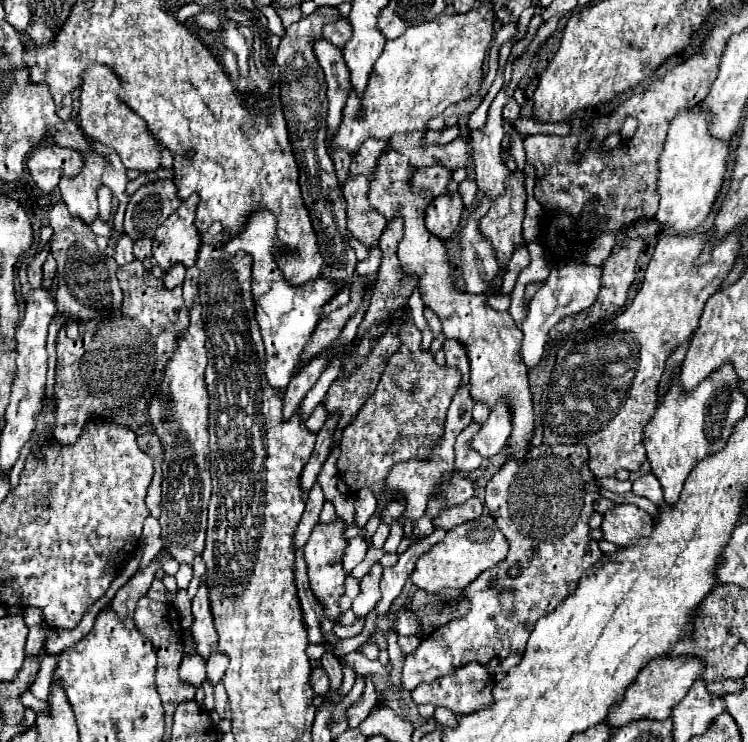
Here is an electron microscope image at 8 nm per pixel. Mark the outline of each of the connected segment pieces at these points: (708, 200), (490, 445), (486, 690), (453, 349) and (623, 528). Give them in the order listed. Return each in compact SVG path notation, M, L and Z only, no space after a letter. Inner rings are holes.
M690 106L688 110L680 110L680 114L672 120L666 146L660 154L658 166L658 188L660 188L660 208L656 220L660 224L674 226L676 232L690 232L698 228L708 212L714 206L714 200L722 188L728 160L730 160L730 142L712 136L708 126L712 124L712 114L706 106Z
M500 400L492 410L476 438L472 440L472 448L482 458L492 458L500 452L512 432L512 408L506 400Z
M468 664L466 668L458 670L452 676L444 676L444 678L436 678L436 682L430 684L420 684L414 692L412 698L416 704L432 704L432 706L444 706L450 708L456 714L472 714L484 706L492 704L492 686L494 686L494 674L480 666L480 664Z
M446 340L442 348L446 352L446 366L458 368L462 372L462 384L468 384L470 362L468 362L468 354L466 354L464 346L460 346L460 342L456 342L456 340Z
M620 504L604 513L602 532L608 542L632 544L652 534L654 520L634 504Z

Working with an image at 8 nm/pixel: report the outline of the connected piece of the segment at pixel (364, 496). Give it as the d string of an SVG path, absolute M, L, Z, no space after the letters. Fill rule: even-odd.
M362 488L356 494L356 524L362 528L366 524L366 520L374 514L376 510L376 496L372 492L372 488Z

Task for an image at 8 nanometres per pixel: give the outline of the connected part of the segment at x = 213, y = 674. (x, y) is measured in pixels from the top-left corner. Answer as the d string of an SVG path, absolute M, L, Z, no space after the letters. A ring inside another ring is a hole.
M212 650L212 654L206 658L206 670L208 670L208 680L214 684L224 676L224 670L228 666L228 656L220 654L220 650Z

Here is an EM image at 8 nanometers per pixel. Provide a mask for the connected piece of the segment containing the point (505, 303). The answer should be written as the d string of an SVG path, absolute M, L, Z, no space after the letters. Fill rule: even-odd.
M498 294L495 296L488 295L488 298L486 300L486 304L490 306L490 308L494 308L498 311L504 311L505 309L509 308L510 303L510 295L506 294Z

